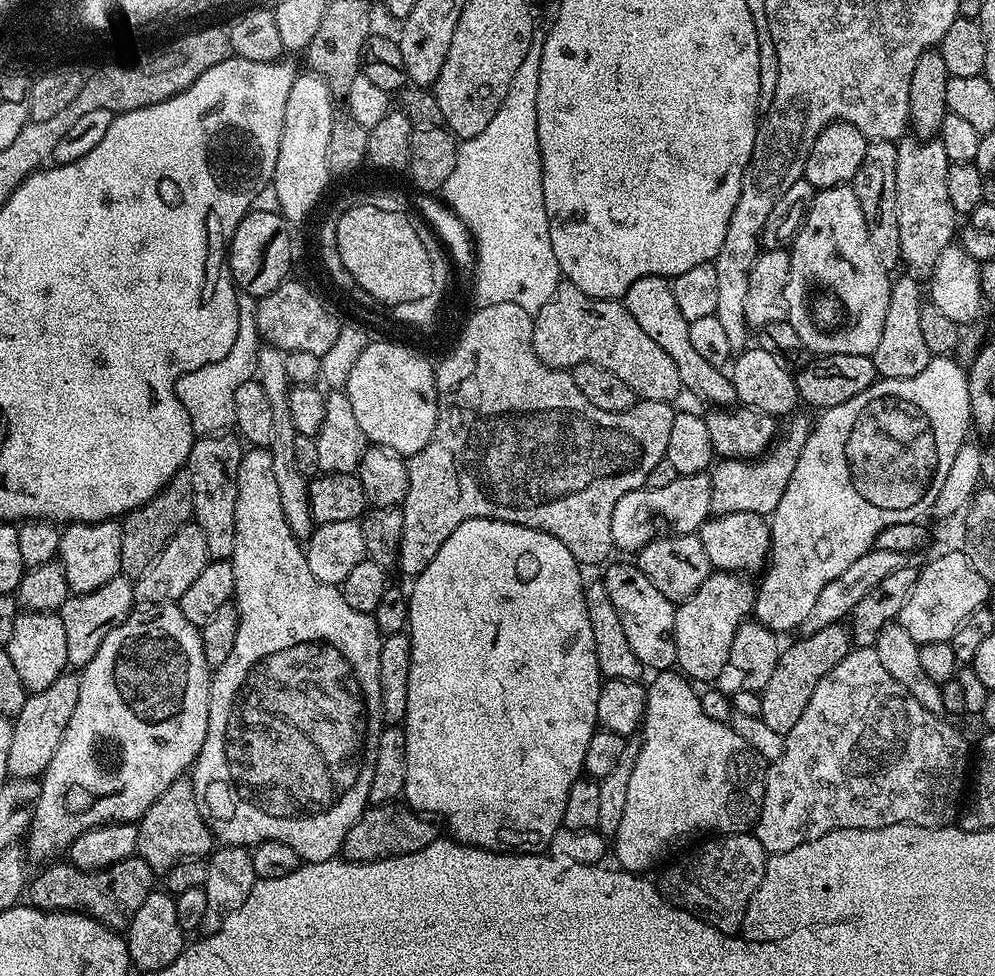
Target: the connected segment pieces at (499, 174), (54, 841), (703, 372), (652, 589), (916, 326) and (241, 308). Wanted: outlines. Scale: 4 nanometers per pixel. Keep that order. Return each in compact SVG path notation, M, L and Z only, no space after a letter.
M534 42L522 58L522 66L514 73L514 82L502 98L502 106L494 118L490 118L486 130L474 138L463 141L456 149L456 165L442 189L443 199L457 218L465 224L475 241L476 265L474 297L476 304L514 302L522 310L536 313L546 306L550 294L560 283L558 258L554 258L554 246L550 246L550 226L542 194L542 158L538 142L538 74L542 58L542 43Z
M169 602L159 609L160 612L153 620L136 620L130 618L122 626L110 630L106 634L106 642L98 646L98 654L90 658L90 662L79 673L80 685L78 686L78 702L74 706L74 714L70 714L70 722L66 726L66 734L62 734L62 742L58 742L58 750L54 750L54 758L50 758L50 766L46 769L39 781L40 796L36 800L36 807L32 812L32 822L26 833L26 852L34 861L48 862L63 853L82 834L91 828L97 828L100 824L126 824L139 821L140 817L166 794L166 790L175 780L181 779L195 764L198 754L202 750L202 742L206 742L206 730L208 729L208 694L210 691L210 669L204 651L202 650L202 638L200 628L191 624L182 614L179 603Z
M643 276L638 278L626 290L622 298L624 309L646 330L646 334L662 350L666 350L667 356L678 366L678 378L683 391L693 392L700 400L705 400L708 406L732 406L737 403L736 391L732 385L731 375L725 374L721 369L710 366L710 362L705 362L690 346L690 330L688 329L688 320L682 318L682 310L674 303L674 294L672 293L671 283L662 276Z
M635 563L611 564L603 569L605 572L602 582L606 586L606 594L610 594L610 602L614 602L614 610L618 610L618 619L622 621L622 630L630 641L630 647L634 654L638 654L638 662L642 662L645 669L656 674L675 669L676 604L668 600L666 594L662 594L662 590L658 590L658 586L650 582L650 578L646 578L646 574L642 574L642 570Z
M911 274L903 275L892 280L890 306L886 306L886 323L882 325L882 338L878 338L878 346L871 354L877 377L885 380L914 378L914 374L922 374L922 370L926 370L934 355L930 346L926 346L922 339L920 319L926 300L922 295L921 281Z
M240 292L238 302L238 338L224 358L201 368L184 372L176 379L176 393L190 418L190 426L197 437L215 436L231 429L234 424L234 390L256 374L256 355L261 345L261 334L256 325L257 297Z

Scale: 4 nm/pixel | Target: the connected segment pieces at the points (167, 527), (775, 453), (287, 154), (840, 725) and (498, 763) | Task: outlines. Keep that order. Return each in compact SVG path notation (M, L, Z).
M186 470L174 473L167 486L154 498L150 498L141 508L135 508L123 517L124 533L122 534L122 558L120 571L133 578L142 575L154 562L154 558L164 549L166 542L183 525L194 516L194 482Z
M793 415L787 421L789 424L785 428L783 425L778 439L759 458L720 458L713 463L708 477L710 478L710 508L715 515L749 512L765 518L771 517L778 502L782 502L782 494L786 494L790 474L794 474L794 466L798 466L798 454L802 454L802 446L806 446L810 420L800 415Z
M308 70L297 75L286 98L286 115L282 118L282 142L278 142L278 162L271 187L278 194L278 208L289 225L300 224L312 212L320 195L328 188L328 151L330 126L334 115L334 97L321 76Z
M853 647L846 654L846 658L842 658L842 662L838 662L838 666L834 666L834 670L830 670L830 674L826 674L826 678L822 678L818 686L814 686L814 694L810 694L810 703L806 705L802 718L798 718L794 730L790 730L784 738L782 754L767 765L764 777L764 801L760 816L754 825L756 838L762 842L766 852L771 854L794 850L794 846L802 846L802 842L810 842L814 838L822 838L822 834L830 834L835 828L881 828L895 824L913 824L923 828L949 827L957 819L958 809L962 804L960 791L963 788L965 791L966 788L966 769L969 767L968 744L958 729L943 724L940 719L937 713L926 710L926 706L922 706L922 702L918 702L914 694L910 694L905 688L898 686L894 678L890 678L890 674L878 659L875 647Z
M467 520L462 522L462 526L458 526L458 530L454 530L454 534L450 534L450 538L446 538L446 542L442 542L442 546L438 550L438 554L434 554L430 566L426 566L426 570L422 570L422 574L411 581L412 588L410 587L408 592L408 627L406 629L406 635L410 642L410 678L406 690L406 714L402 721L404 737L406 738L406 750L404 751L406 782L404 783L402 800L415 812L431 814L433 817L441 816L449 824L449 828L446 830L447 835L456 840L461 846L469 844L472 850L494 851L506 855L510 852L508 840L552 840L559 834L560 830L562 831L567 796L570 794L570 788L574 786L576 780L579 780L584 772L586 746L590 746L590 738L598 730L596 722L598 690L602 683L598 658L594 650L594 634L590 630L590 618L586 614L586 602L584 601L586 580L585 577L580 577L580 572L582 572L582 565L576 561L574 554L570 554L570 550L566 550L566 546L562 542L558 542L558 538L554 538L542 530L518 526L501 520Z

